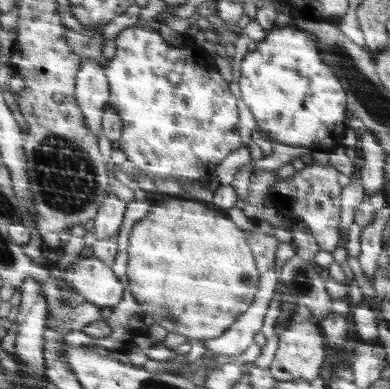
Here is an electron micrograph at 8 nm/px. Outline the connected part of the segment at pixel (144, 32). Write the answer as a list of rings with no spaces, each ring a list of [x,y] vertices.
[[[144,23],[122,30],[115,43],[115,56],[108,59],[108,66],[103,68],[110,87],[108,105],[121,119],[121,138],[117,141],[121,152],[145,175],[178,181],[201,179],[203,175],[213,173],[227,155],[242,147],[237,131],[237,101],[219,71],[203,65],[209,59],[203,59],[201,53],[195,53],[195,49],[185,43],[177,47],[167,45],[157,29]]]

